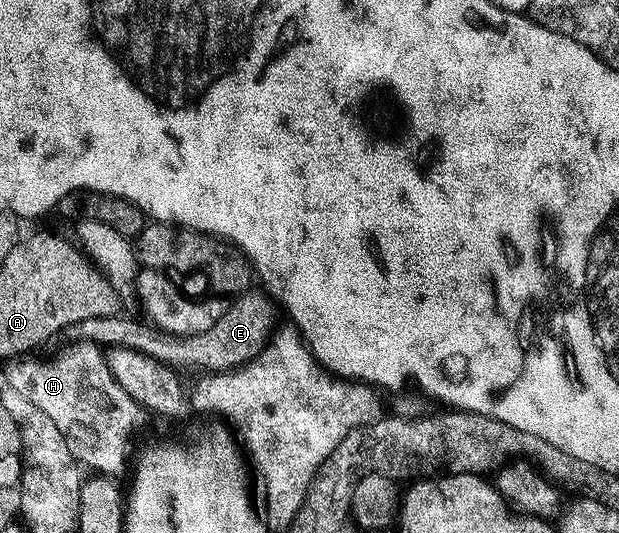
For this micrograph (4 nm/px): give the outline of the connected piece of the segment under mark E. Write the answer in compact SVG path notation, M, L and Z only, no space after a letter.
M256 290L244 291L238 295L227 307L223 316L215 322L209 330L201 334L187 337L167 337L148 323L139 324L131 316L113 315L111 317L92 317L80 323L82 337L100 346L131 347L140 355L159 359L172 366L187 363L207 368L209 372L225 372L233 370L250 361L261 353L266 343L272 337L277 322L277 312L274 304L261 292Z

